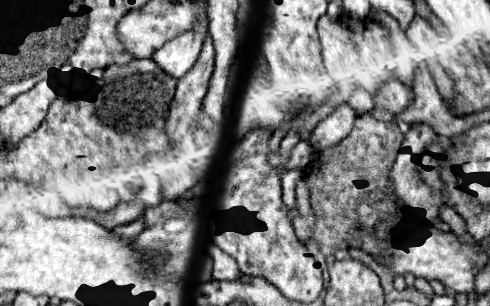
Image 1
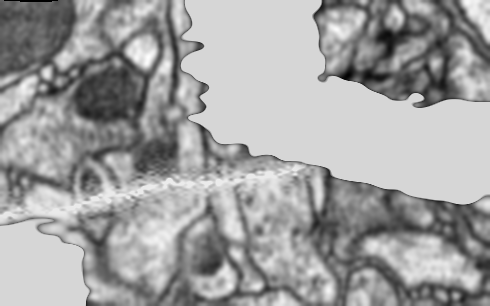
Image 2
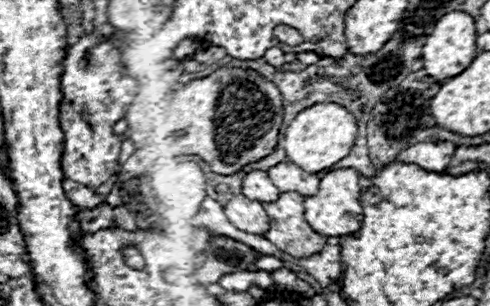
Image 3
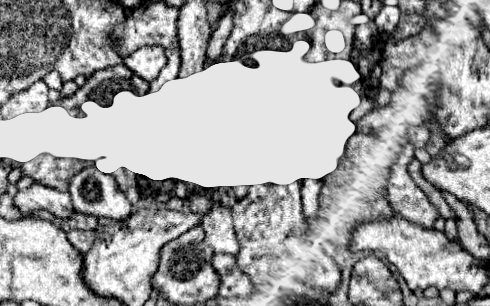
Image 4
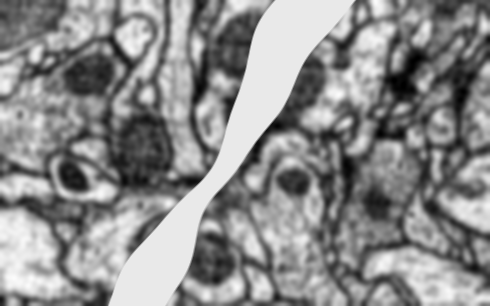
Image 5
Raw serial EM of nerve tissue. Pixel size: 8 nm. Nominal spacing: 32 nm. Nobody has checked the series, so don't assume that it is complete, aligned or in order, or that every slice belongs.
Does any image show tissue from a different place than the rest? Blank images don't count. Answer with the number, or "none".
3

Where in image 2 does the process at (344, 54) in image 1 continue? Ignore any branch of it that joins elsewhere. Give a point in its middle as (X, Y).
(377, 58)

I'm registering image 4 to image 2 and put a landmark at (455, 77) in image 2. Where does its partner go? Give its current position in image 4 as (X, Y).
(453, 72)

